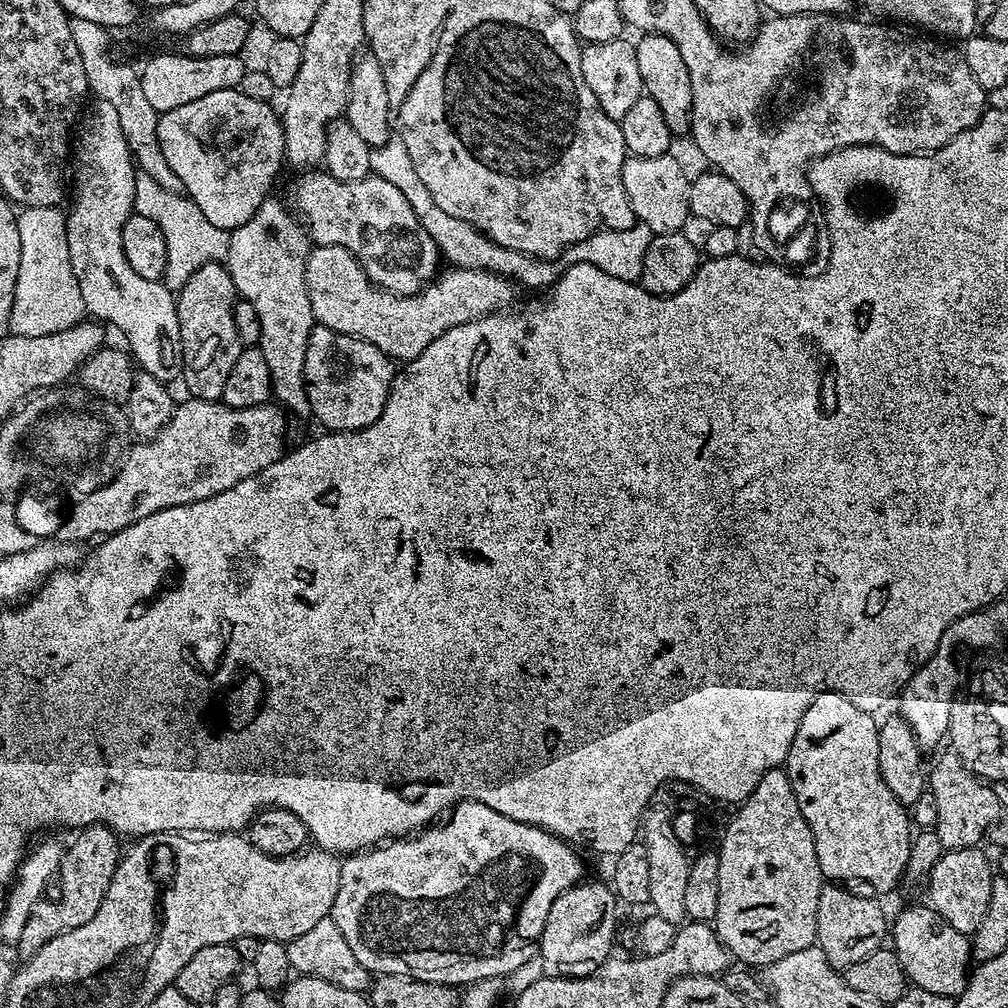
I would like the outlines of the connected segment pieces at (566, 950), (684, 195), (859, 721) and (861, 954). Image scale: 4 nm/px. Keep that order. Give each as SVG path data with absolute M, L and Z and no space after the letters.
M589 879L587 882L576 884L570 890L566 890L562 894L558 894L558 898L554 898L554 902L550 906L550 914L546 914L546 926L542 926L542 934L540 935L540 943L538 945L538 960L540 956L540 964L543 975L561 976L562 978L578 978L579 976L592 976L600 969L603 964L613 955L612 939L616 936L616 906L618 907L618 899L616 893L607 883L599 884L598 881Z
M629 155L621 168L622 186L626 190L626 198L634 210L637 221L646 226L654 234L662 232L679 232L690 220L688 211L689 177L684 177L684 168L674 158L675 155L658 158L642 158Z
M837 692L818 694L814 698L814 702L810 702L810 706L802 714L802 718L798 722L798 730L794 734L792 745L788 751L786 771L790 778L790 786L794 790L794 798L798 798L798 810L802 810L802 818L806 818L806 822L810 826L810 834L814 838L814 850L818 854L820 873L825 878L832 882L861 880L862 883L869 884L873 888L873 890L871 889L873 893L888 892L896 883L901 883L904 880L906 862L910 858L910 850L914 839L914 828L910 823L909 809L900 804L898 798L894 798L894 794L890 794L886 782L882 782L882 770L878 770L878 720L873 713L858 710L858 706L854 706L854 702L850 702L850 698L846 698Z
M825 886L818 898L818 918L816 919L816 944L826 954L833 968L843 970L854 962L874 954L885 943L890 932L889 917L884 917L884 908L871 895L859 896L847 892L844 886Z

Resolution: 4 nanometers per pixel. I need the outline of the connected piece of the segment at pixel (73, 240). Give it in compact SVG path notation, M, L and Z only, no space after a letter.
M96 98L83 109L78 120L78 135L74 140L74 156L80 161L76 164L76 197L73 198L72 205L66 208L66 242L78 290L82 290L84 311L89 317L105 325L113 324L118 331L124 332L125 338L128 339L127 351L138 365L139 371L153 375L163 382L179 381L184 359L180 353L180 323L176 296L165 283L141 278L131 268L130 262L126 262L126 250L122 250L122 226L126 226L128 219L134 215L138 168L134 163L132 151L123 138L118 113L110 102Z

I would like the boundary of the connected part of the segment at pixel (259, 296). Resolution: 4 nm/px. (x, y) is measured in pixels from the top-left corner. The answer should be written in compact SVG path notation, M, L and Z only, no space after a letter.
M264 200L250 219L231 229L226 267L239 299L250 302L250 306L254 306L254 314L258 314L258 347L262 358L266 358L266 366L270 366L275 403L289 413L297 412L307 417L310 409L304 367L308 357L308 339L314 327L306 286L310 237L305 225L289 212L280 200Z

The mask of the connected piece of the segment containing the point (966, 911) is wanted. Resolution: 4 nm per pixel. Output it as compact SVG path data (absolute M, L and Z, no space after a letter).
M979 847L941 851L933 859L926 881L927 903L938 915L946 918L946 922L950 922L954 930L965 934L978 930L982 918L986 918L986 905L990 903L990 882L994 875L994 864L980 851Z

